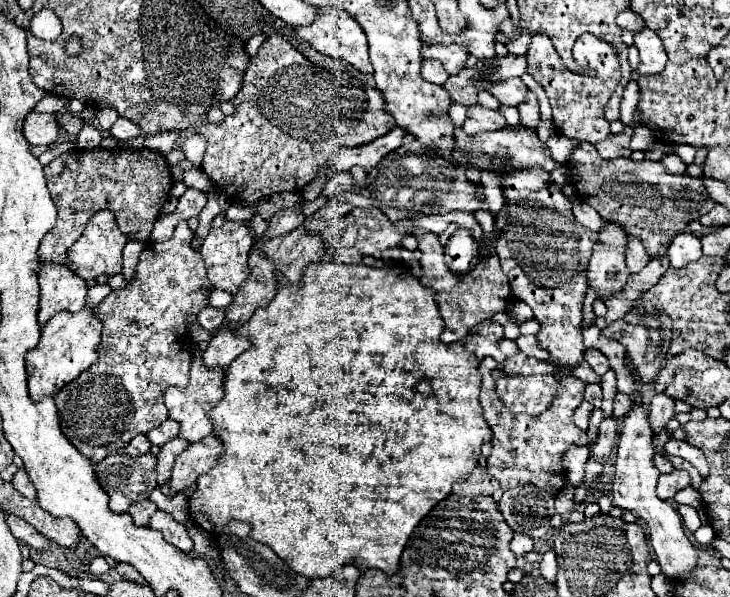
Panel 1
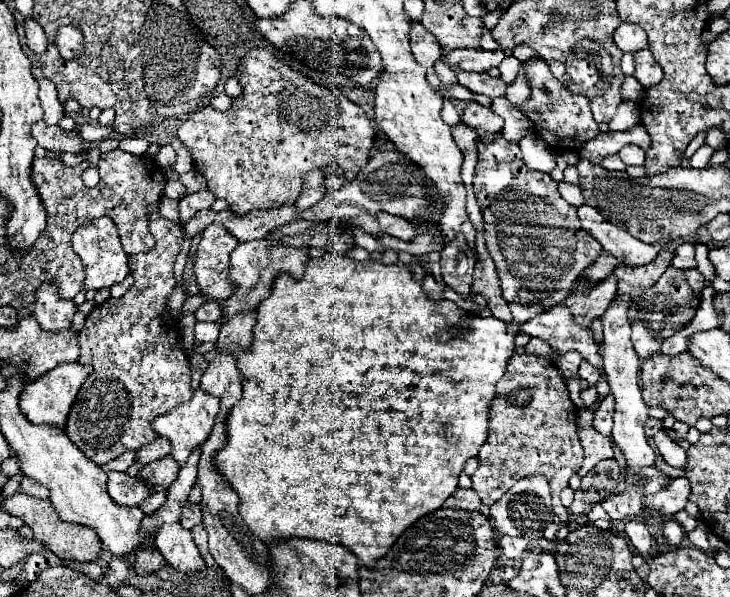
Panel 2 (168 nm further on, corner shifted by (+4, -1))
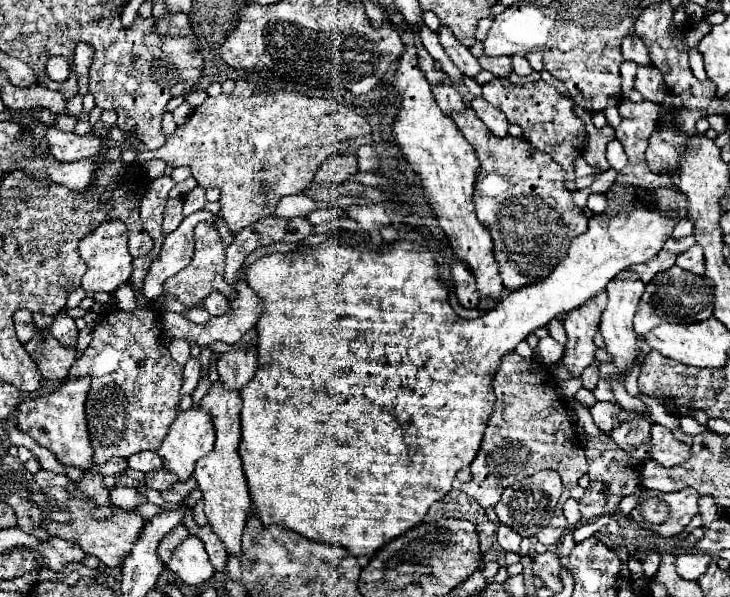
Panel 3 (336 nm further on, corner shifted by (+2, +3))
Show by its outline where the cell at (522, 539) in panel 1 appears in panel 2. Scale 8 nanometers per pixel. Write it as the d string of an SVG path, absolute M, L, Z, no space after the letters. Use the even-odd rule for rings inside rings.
M501 537L499 545L501 545L503 555L509 557L509 559L519 559L529 547L529 543L525 539L521 539L521 537Z

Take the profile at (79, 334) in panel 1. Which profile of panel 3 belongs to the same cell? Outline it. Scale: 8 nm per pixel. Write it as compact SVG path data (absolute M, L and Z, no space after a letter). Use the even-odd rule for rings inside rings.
M89 377L77 381L65 381L57 391L41 397L27 397L19 405L17 413L17 427L35 439L37 445L49 449L59 463L73 465L77 469L91 469L93 467L93 447L89 439L87 419L85 419L85 399L89 393Z

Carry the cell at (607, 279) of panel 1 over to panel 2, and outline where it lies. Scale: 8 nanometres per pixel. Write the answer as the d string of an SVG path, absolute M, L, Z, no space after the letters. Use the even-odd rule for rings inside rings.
M615 273L607 275L607 279L597 281L589 287L585 279L577 281L577 291L567 297L565 305L575 315L579 325L591 325L593 319L601 317L609 303L617 297L617 277Z

